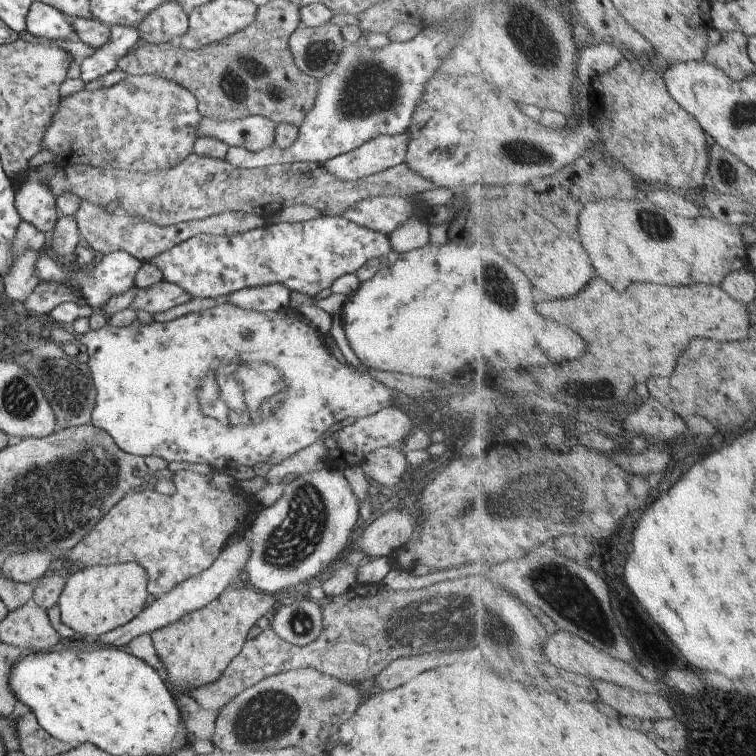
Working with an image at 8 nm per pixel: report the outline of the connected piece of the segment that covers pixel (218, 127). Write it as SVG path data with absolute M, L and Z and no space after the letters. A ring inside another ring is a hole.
M249 115L233 122L200 116L196 138L199 135L215 137L229 147L241 147L256 153L273 143L275 123L260 115Z

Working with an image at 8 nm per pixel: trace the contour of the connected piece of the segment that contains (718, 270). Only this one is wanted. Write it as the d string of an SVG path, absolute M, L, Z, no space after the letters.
M643 197L587 203L579 214L578 230L597 274L619 292L625 292L631 282L719 286L733 271L751 267L740 225L709 217L704 212L696 218L675 215Z

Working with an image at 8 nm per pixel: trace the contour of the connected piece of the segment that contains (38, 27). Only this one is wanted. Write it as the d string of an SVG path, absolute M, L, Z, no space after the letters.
M31 1L24 23L24 28L39 40L75 39L67 17L39 1Z

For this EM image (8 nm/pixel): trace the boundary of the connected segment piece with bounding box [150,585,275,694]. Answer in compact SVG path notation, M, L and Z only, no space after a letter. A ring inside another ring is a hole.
M227 585L205 606L185 613L184 616L180 616L178 620L174 620L171 624L152 630L150 637L156 656L165 666L169 682L174 686L181 686L182 691L186 694L186 690L191 687L216 681L220 677L221 671L235 658L236 654L239 654L243 643L246 641L249 628L259 620L260 616L273 610L271 606L273 606L274 597L274 595L248 590L239 585L235 588Z

